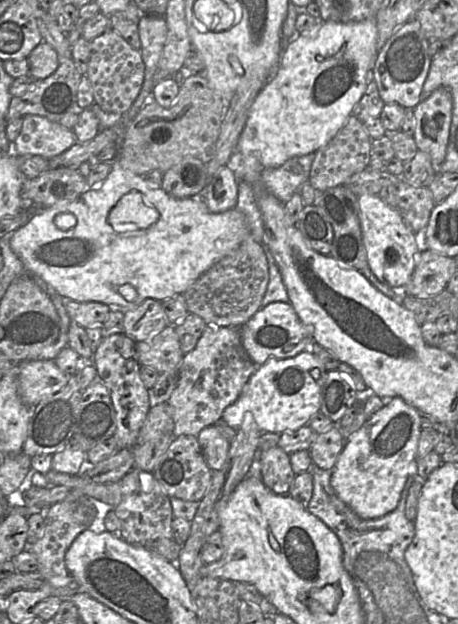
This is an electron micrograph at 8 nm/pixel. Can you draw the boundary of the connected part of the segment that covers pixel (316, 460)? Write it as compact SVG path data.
M333 426L324 433L315 434L309 449L313 465L323 470L333 470L344 444L345 440L338 426Z

